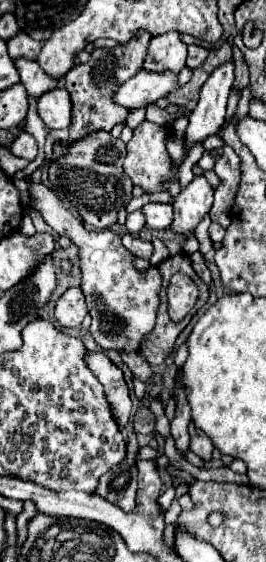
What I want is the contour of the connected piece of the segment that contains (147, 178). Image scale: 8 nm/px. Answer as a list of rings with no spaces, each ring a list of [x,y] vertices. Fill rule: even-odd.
[[[144,120],[142,124],[138,124],[134,128],[134,136],[126,144],[128,146],[128,154],[126,154],[126,160],[124,160],[124,170],[128,172],[128,176],[134,182],[134,186],[140,186],[148,194],[166,190],[164,184],[174,180],[172,160],[170,160],[170,154],[166,150],[166,142],[170,138],[172,138],[172,130],[168,126],[160,126],[160,124]]]

